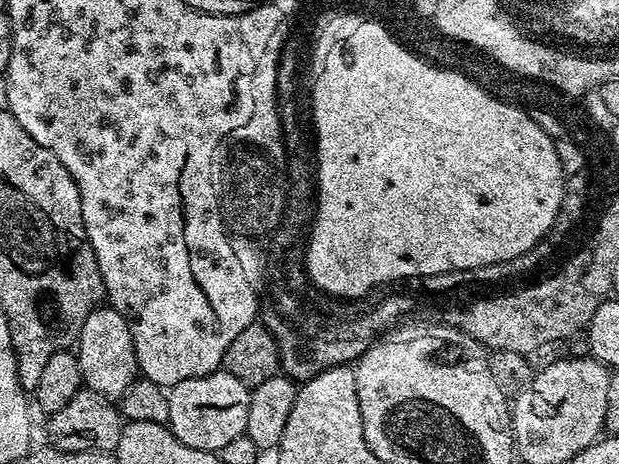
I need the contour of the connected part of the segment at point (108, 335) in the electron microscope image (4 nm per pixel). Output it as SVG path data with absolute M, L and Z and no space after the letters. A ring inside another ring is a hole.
M100 306L85 318L77 341L77 355L85 387L112 402L118 401L137 379L139 363L133 350L133 334L129 334L129 326L116 308Z

